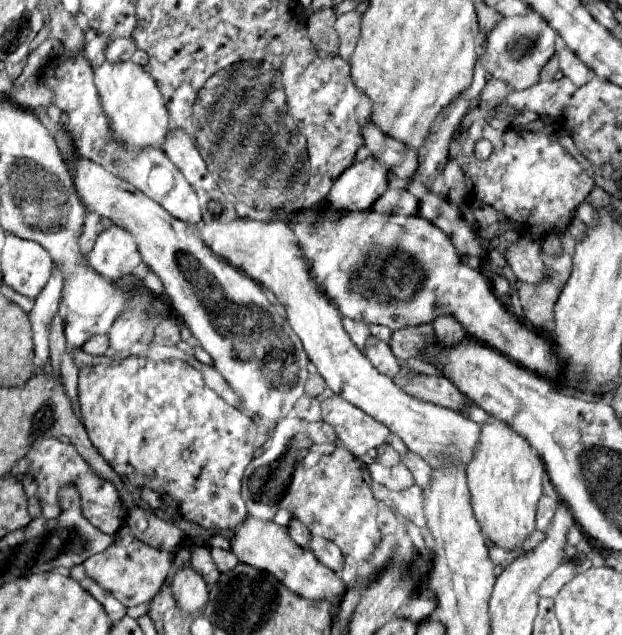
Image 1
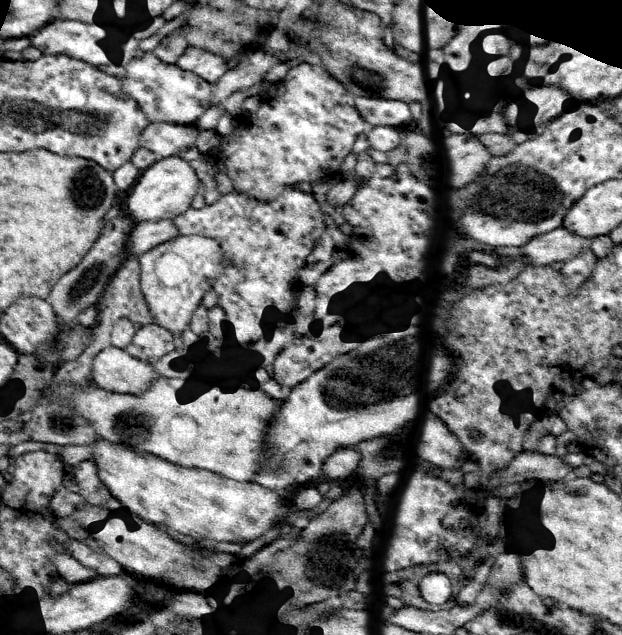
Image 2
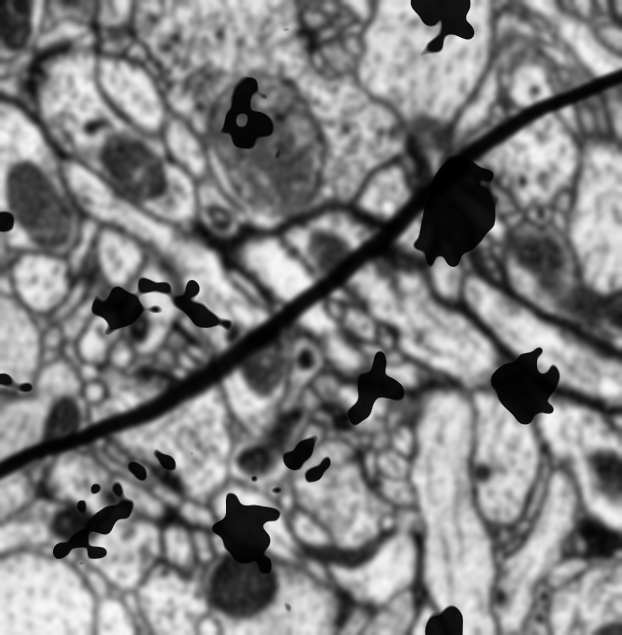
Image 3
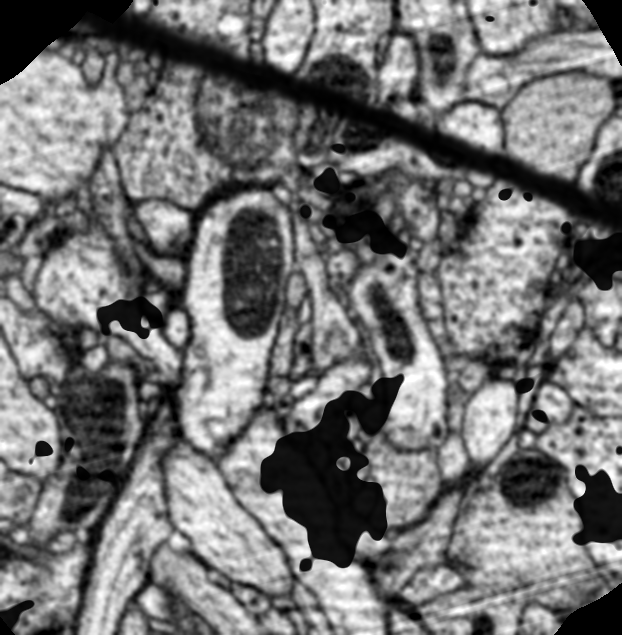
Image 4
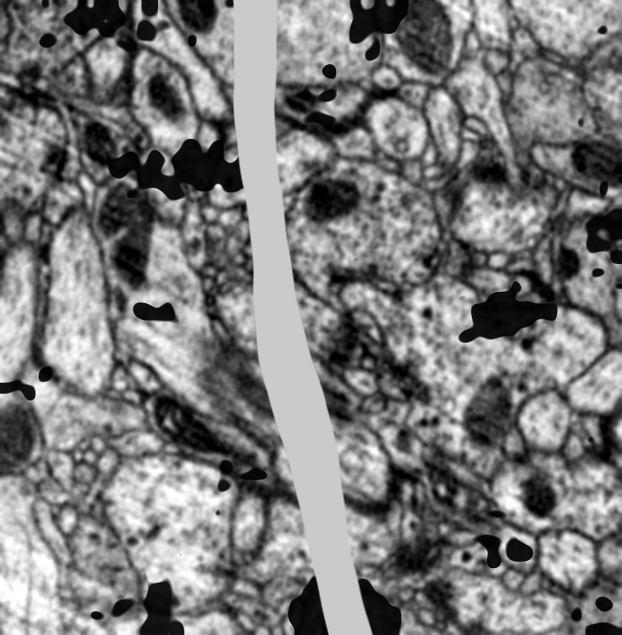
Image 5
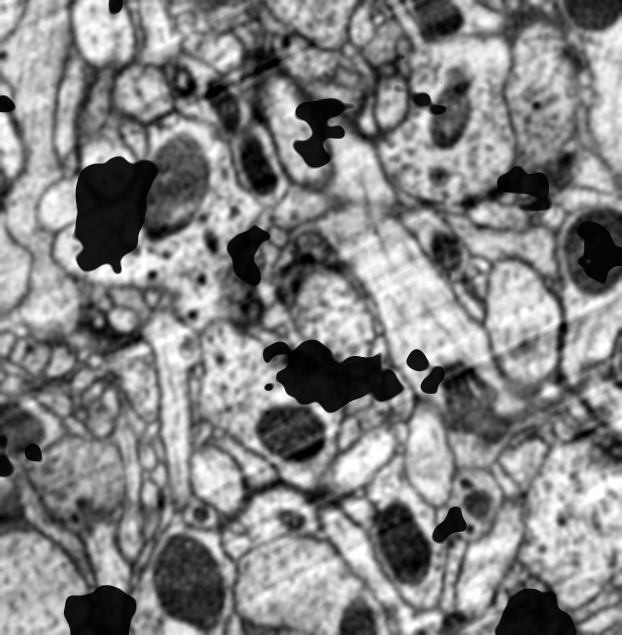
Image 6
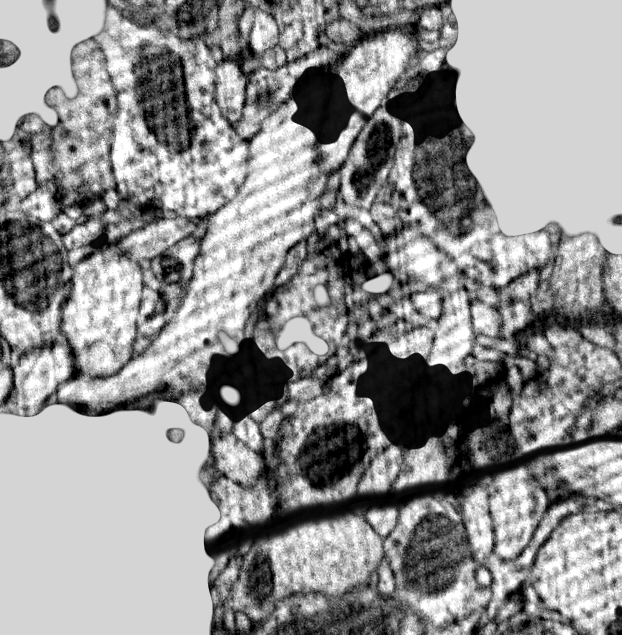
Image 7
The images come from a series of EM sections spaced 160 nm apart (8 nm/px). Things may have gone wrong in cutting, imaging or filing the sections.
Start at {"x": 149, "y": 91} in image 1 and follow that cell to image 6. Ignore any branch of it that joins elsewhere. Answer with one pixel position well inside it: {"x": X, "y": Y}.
{"x": 103, "y": 30}

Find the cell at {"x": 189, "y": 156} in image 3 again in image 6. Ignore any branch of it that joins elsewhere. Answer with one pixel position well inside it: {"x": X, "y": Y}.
{"x": 164, "y": 43}

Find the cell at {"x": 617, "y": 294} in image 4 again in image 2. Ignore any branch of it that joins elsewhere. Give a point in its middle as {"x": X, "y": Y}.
{"x": 210, "y": 67}

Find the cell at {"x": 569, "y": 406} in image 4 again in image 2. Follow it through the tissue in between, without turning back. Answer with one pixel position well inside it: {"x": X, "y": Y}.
{"x": 169, "y": 140}

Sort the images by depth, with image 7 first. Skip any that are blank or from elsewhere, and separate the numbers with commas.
7, 6, 5, 2, 4, 3, 1

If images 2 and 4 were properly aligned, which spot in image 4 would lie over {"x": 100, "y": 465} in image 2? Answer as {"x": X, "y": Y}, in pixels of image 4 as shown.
{"x": 256, "y": 570}

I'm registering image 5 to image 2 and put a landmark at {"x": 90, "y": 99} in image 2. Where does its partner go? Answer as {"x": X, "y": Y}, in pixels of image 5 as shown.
{"x": 438, "y": 11}

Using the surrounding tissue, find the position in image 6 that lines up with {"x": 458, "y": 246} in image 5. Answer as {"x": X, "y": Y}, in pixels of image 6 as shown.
{"x": 178, "y": 367}

